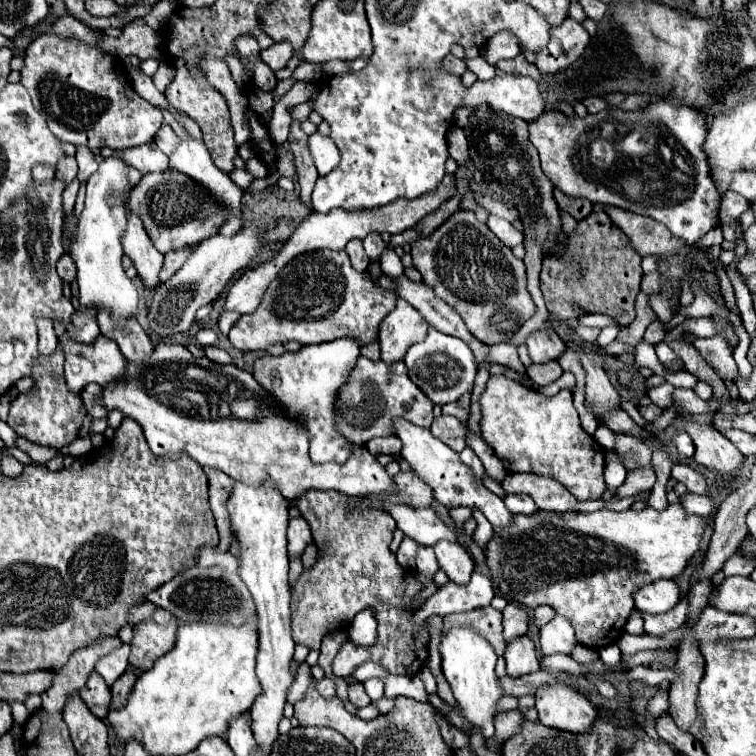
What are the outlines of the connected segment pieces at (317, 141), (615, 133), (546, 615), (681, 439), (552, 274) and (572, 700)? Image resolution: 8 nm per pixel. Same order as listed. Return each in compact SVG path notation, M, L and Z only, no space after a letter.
M313 133L309 135L309 151L311 151L311 157L313 157L313 163L319 171L319 175L327 175L329 171L333 171L337 165L339 165L339 151L337 147L333 145L333 139L331 137L323 137L319 133Z
M657 101L657 103L649 105L647 109L633 111L633 113L631 111L621 111L621 109L611 109L611 111L601 111L601 113L595 113L595 115L585 115L585 117L565 117L561 111L545 111L535 121L529 121L529 141L539 151L543 173L549 177L549 181L559 191L563 191L569 197L583 197L583 199L589 199L591 203L611 205L611 207L619 207L619 209L625 209L625 211L631 211L631 213L637 213L637 215L651 217L655 221L663 223L673 235L685 239L687 245L697 243L697 239L701 239L709 229L713 229L715 213L719 209L719 199L721 199L719 191L715 189L715 185L709 177L709 167L707 167L707 161L705 161L705 153L701 153L705 133L707 133L707 125L705 125L705 117L701 113L697 113L691 107L673 107L667 101Z
M541 605L535 609L535 625L539 625L541 621L551 621L555 617L555 609L549 607L549 605Z
M679 433L675 437L673 445L675 445L675 449L677 449L677 453L681 457L693 457L693 441L691 441L691 437L687 433Z
M593 211L589 217L581 219L571 237L565 237L563 247L557 255L543 259L541 269L541 291L549 313L557 319L579 317L581 313L605 313L613 317L619 325L629 325L635 319L635 297L639 293L643 269L641 257L633 249L629 237L611 221L605 211Z
M547 685L545 689L539 689L535 707L541 725L569 733L587 733L597 717L597 709L589 699L565 685Z

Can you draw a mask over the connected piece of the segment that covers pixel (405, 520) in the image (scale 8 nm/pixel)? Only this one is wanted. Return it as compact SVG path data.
M391 505L391 517L397 521L397 527L417 543L425 547L433 547L437 541L457 541L455 533L433 513L431 507L413 509L405 505Z

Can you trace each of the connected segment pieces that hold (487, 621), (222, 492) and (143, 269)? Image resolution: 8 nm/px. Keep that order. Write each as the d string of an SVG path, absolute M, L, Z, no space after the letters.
M483 607L469 613L459 613L459 615L445 615L441 633L447 633L455 627L473 627L475 633L479 633L491 643L497 657L501 657L505 653L505 639L501 635L503 633L501 617L503 615L493 607Z
M205 469L205 473L209 479L209 503L219 529L220 541L217 548L219 551L226 552L231 543L231 517L227 511L227 499L231 497L233 479L225 477L225 473L217 473L217 469Z
M127 211L127 231L121 239L125 255L131 257L139 279L147 289L155 289L159 285L159 271L163 265L163 253L153 249L141 221Z

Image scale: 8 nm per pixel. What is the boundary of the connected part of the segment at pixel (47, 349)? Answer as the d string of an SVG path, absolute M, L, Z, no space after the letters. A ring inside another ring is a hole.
M41 319L37 325L39 325L39 353L41 357L51 357L57 347L57 335L53 331L53 323Z

